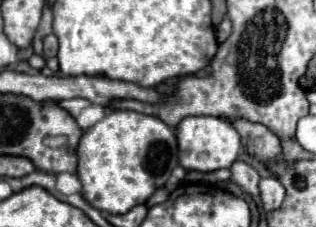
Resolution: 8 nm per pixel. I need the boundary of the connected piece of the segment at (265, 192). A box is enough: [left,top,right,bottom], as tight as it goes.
[258,177,286,211]

